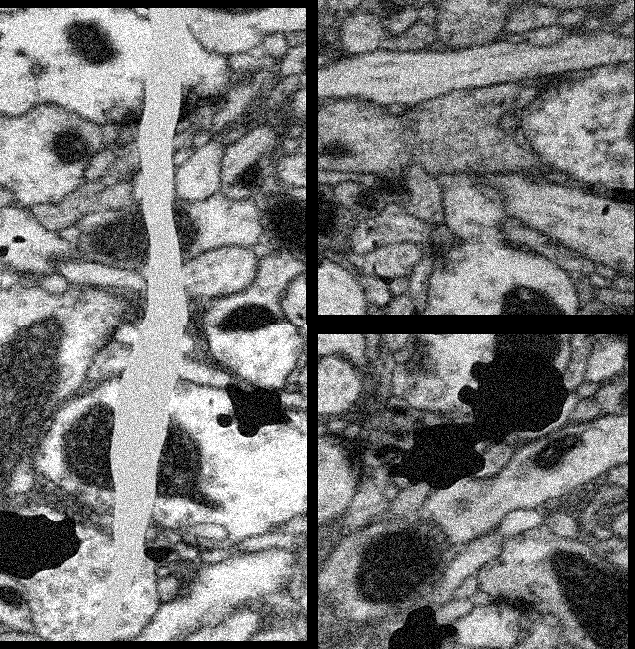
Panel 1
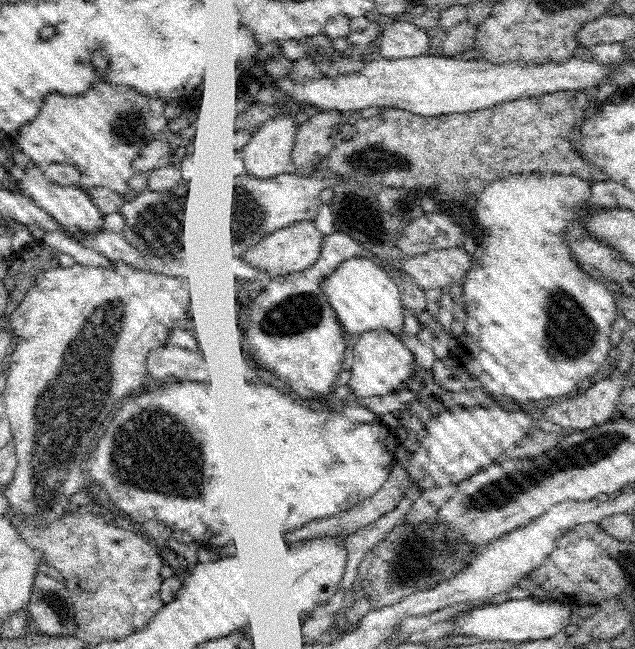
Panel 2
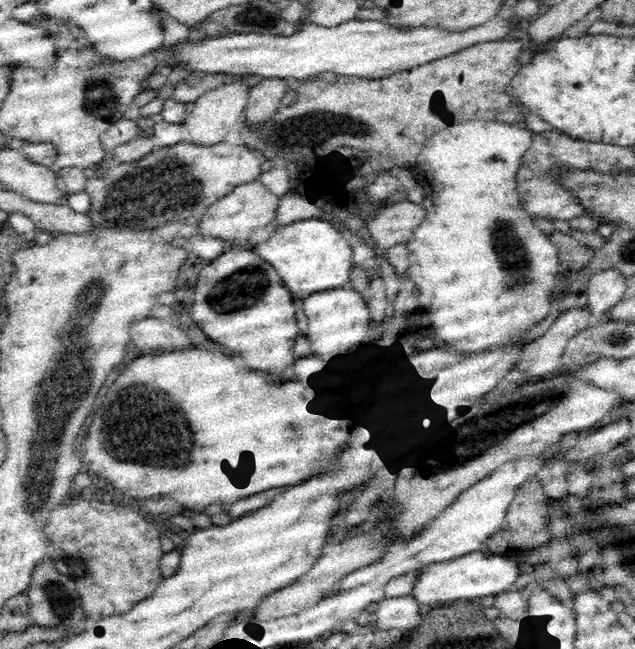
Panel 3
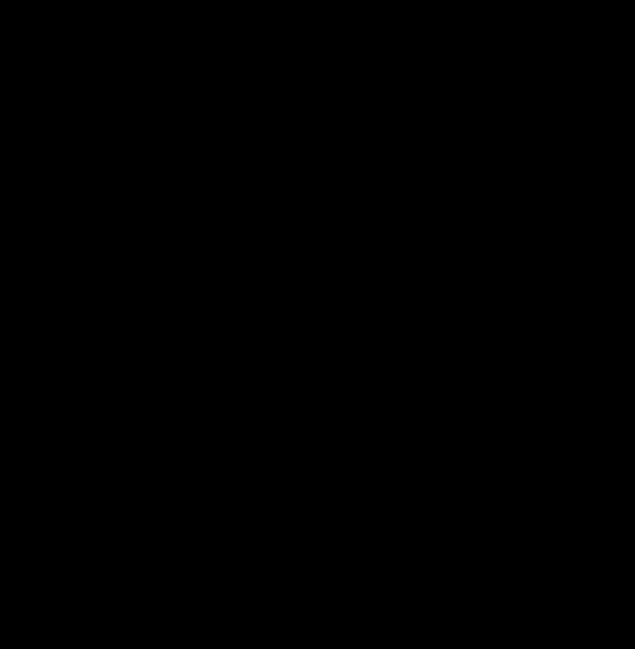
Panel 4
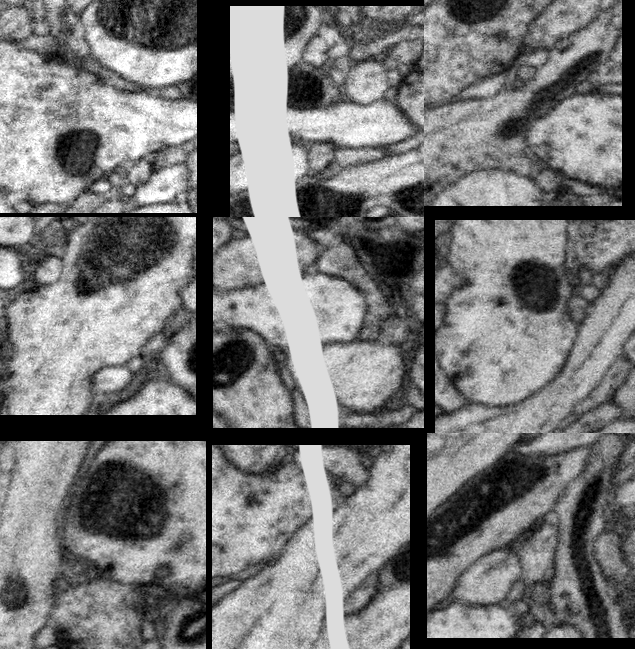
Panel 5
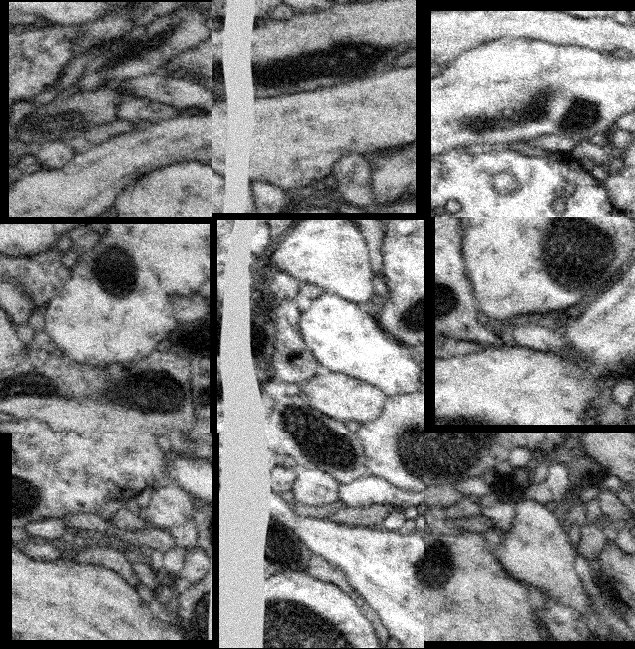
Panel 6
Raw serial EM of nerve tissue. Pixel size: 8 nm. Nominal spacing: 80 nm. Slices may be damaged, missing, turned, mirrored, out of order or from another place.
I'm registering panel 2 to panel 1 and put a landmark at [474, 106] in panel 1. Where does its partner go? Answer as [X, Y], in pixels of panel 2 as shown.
[523, 117]

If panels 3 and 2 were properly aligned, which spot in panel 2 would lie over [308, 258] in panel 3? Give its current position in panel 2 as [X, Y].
[356, 292]

